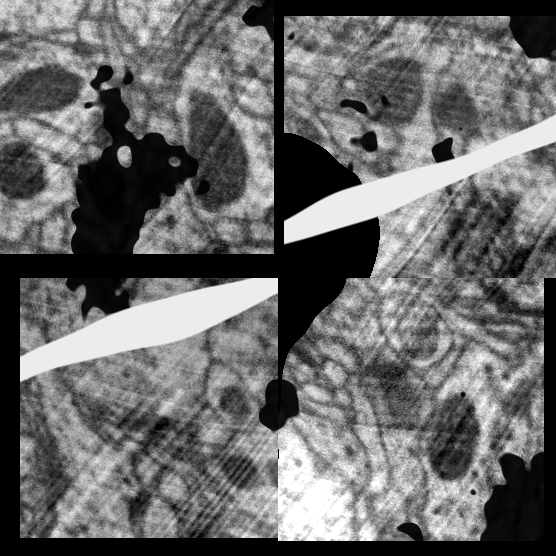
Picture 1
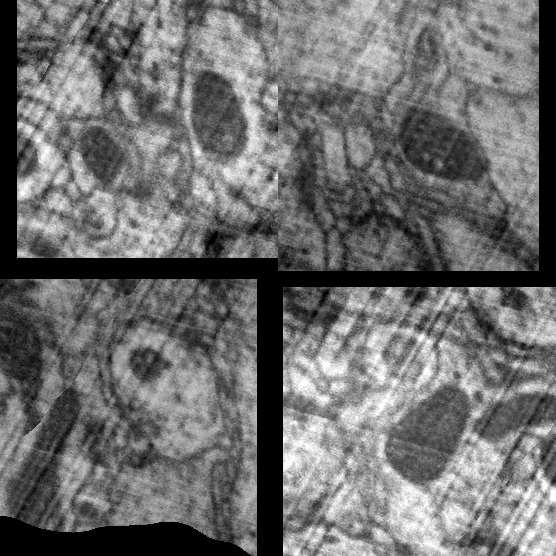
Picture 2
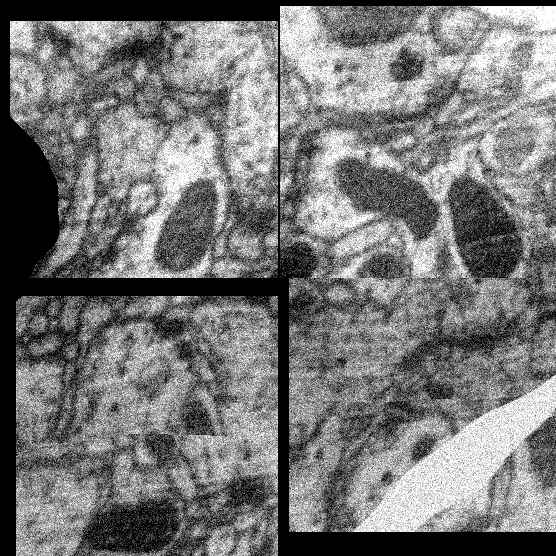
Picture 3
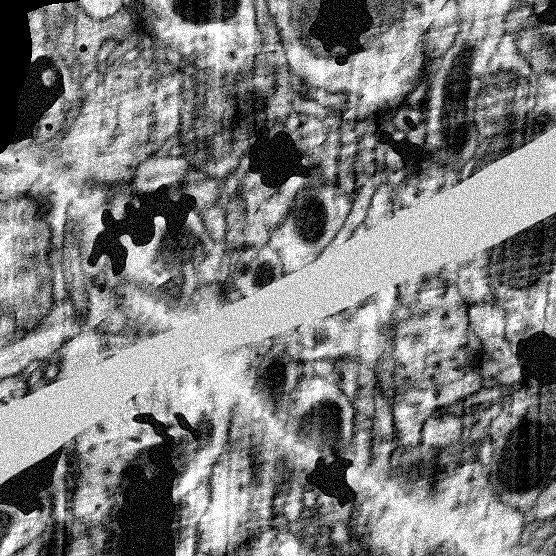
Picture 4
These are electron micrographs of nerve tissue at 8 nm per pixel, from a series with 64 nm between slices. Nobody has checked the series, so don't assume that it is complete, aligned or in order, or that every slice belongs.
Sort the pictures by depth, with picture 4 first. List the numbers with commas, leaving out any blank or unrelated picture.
4, 1, 3, 2

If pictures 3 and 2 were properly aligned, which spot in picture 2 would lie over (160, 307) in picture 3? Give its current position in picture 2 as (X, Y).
(232, 218)

